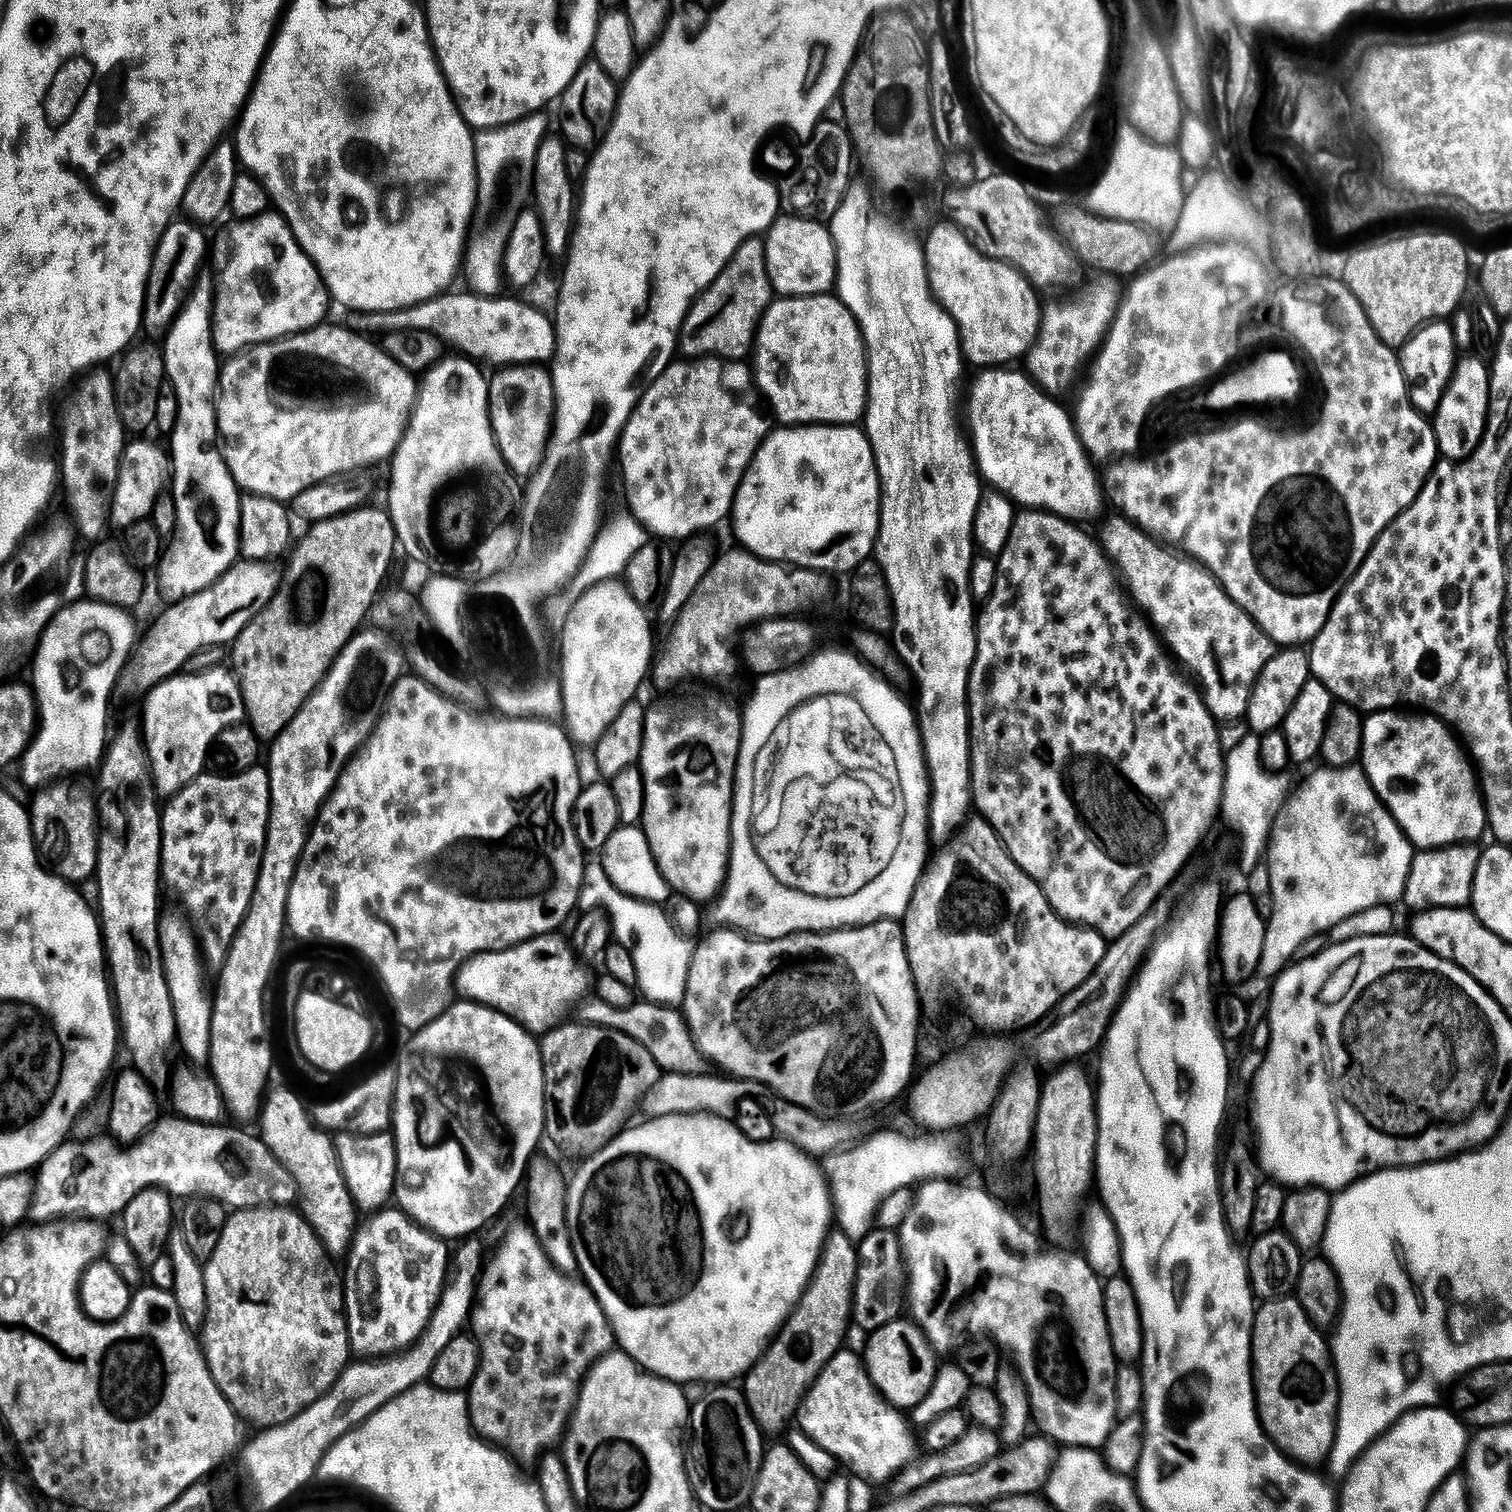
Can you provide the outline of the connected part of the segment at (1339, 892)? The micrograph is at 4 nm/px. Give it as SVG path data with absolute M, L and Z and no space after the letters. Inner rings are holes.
M1320 766L1320 769L1289 800L1287 797L1286 803L1279 809L1272 825L1272 834L1266 849L1266 863L1269 866L1270 886L1272 887L1270 893L1272 917L1269 915L1266 920L1266 942L1262 946L1262 958L1260 964L1256 967L1255 976L1273 981L1285 968L1293 963L1295 951L1298 946L1301 946L1302 942L1307 942L1315 936L1328 934L1332 928L1338 926L1344 919L1350 918L1351 915L1380 905L1395 905L1395 900L1403 901L1413 855L1414 845L1412 841L1400 829L1400 823L1389 814L1388 807L1380 801L1378 794L1372 789L1372 783L1369 782L1368 775L1364 773L1363 767L1330 768Z

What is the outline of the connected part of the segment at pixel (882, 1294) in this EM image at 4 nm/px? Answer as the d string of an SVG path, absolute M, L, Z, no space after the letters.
M877 1227L869 1232L868 1237L859 1241L858 1274L856 1275L856 1293L852 1299L852 1320L860 1328L865 1328L865 1333L871 1334L882 1326L891 1324L892 1321L901 1319L903 1310L906 1308L906 1261L904 1247L900 1245L899 1235L887 1228Z

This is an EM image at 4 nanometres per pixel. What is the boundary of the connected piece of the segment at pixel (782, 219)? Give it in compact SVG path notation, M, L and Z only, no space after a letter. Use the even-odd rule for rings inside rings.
M781 215L768 229L764 249L772 287L781 297L823 296L837 287L836 244L821 221Z

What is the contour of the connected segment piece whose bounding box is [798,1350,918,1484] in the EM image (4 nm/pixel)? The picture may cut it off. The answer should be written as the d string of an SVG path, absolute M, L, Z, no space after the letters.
M848 1351L836 1352L804 1395L798 1428L843 1467L845 1464L853 1468L862 1479L876 1484L888 1482L917 1459L916 1440L912 1437L914 1428L901 1409L892 1407L880 1395L868 1377L865 1361Z

